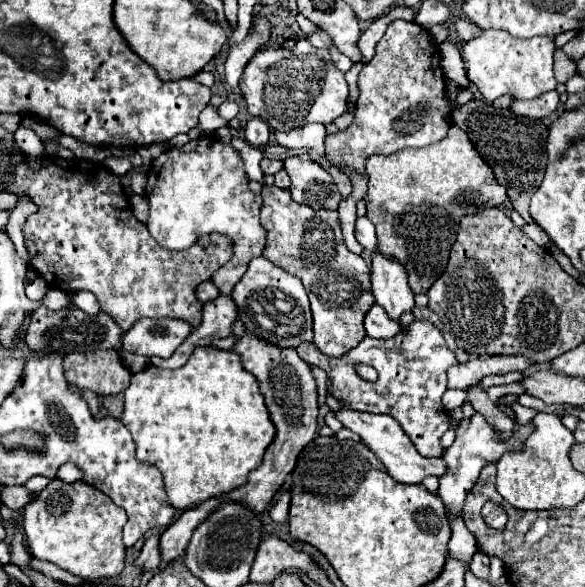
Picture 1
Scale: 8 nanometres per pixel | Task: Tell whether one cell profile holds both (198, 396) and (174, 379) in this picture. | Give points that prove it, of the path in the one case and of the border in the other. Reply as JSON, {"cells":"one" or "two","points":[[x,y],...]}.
{"cells":"one","points":[[182,393]]}

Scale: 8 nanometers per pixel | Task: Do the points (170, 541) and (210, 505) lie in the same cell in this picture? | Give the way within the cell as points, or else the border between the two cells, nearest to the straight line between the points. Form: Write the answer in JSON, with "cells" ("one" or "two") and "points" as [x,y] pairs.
{"cells":"one","points":[[190,524]]}

